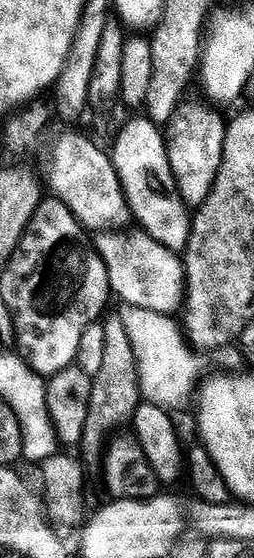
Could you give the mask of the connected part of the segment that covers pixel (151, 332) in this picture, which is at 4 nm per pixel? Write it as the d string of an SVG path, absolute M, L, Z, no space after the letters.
M128 305L123 310L119 317L133 344L134 358L138 364L140 397L168 412L185 409L201 372L201 362L188 344L182 327L170 315Z

